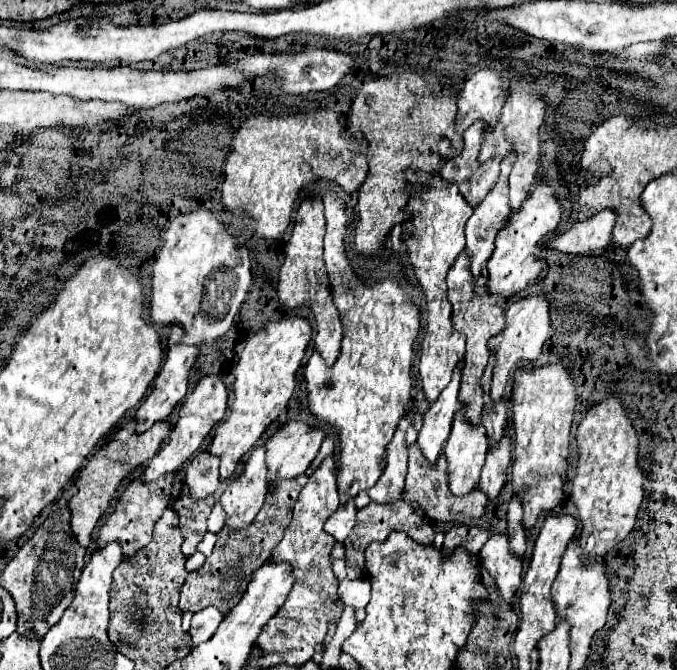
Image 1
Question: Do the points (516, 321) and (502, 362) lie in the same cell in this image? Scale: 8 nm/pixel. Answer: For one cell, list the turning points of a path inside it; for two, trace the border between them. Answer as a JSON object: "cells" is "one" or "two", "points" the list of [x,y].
{"cells":"one","points":[[506,342]]}

